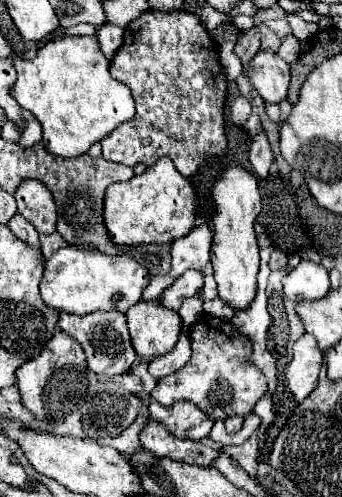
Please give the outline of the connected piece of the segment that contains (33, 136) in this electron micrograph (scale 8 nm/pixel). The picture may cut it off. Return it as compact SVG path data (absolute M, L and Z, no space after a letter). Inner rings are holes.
M23 110L23 120L25 120L25 132L23 132L23 136L19 138L17 144L23 146L23 148L31 148L41 140L41 126L27 110Z

